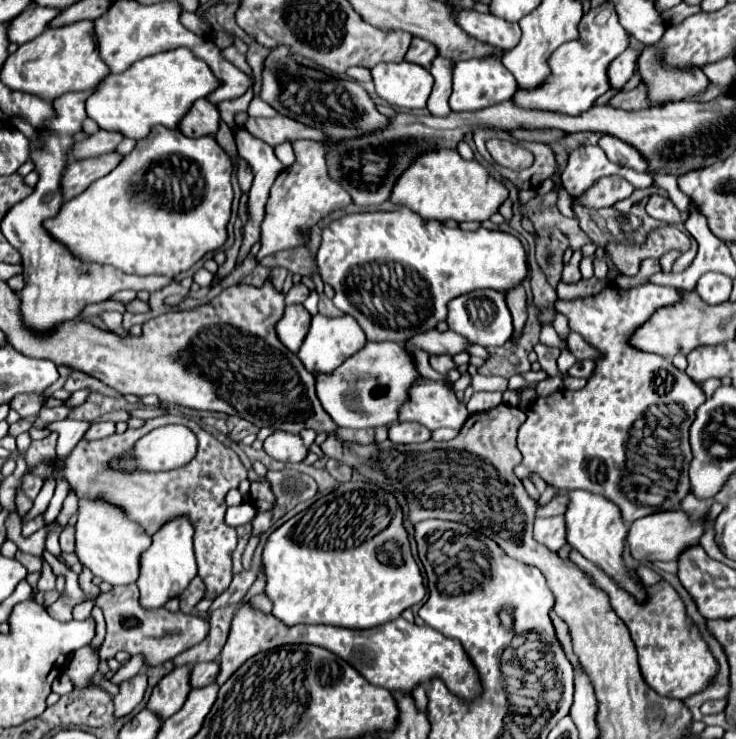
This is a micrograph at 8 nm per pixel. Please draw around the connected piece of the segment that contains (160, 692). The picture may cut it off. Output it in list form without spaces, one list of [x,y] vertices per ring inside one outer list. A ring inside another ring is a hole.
[[[176,667],[172,673],[168,673],[152,691],[148,709],[156,711],[162,719],[168,719],[176,711],[182,709],[188,693],[190,693],[190,683],[188,683],[190,667]]]

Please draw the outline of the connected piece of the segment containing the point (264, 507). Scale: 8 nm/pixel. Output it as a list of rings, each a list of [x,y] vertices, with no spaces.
[[[266,479],[252,481],[250,485],[250,503],[256,507],[256,511],[270,511],[276,503],[274,493],[270,489],[270,483]]]

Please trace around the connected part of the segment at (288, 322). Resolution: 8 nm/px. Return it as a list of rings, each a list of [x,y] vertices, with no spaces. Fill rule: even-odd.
[[[286,305],[282,319],[276,323],[276,333],[282,345],[288,347],[292,353],[298,353],[300,343],[308,333],[310,319],[310,313],[302,305]]]

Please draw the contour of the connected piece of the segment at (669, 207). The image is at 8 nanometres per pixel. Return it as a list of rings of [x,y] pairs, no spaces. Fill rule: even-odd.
[[[652,195],[646,203],[646,211],[648,211],[650,217],[654,217],[658,221],[664,221],[668,225],[684,223],[688,219],[688,213],[680,213],[676,209],[676,205],[670,199],[662,197],[662,195]]]

